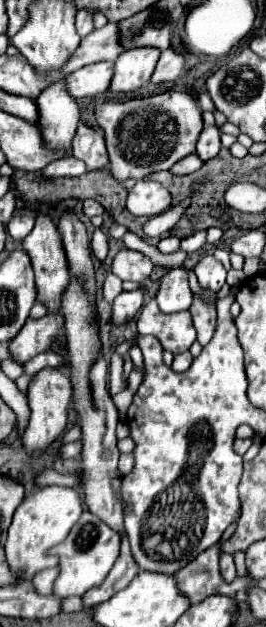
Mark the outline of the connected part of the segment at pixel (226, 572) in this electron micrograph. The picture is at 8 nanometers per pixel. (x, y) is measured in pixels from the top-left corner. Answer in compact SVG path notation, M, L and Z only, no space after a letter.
M221 554L221 576L231 582L235 580L235 562L233 562L233 556L231 554Z

